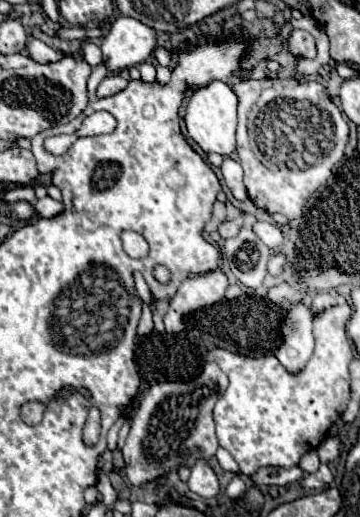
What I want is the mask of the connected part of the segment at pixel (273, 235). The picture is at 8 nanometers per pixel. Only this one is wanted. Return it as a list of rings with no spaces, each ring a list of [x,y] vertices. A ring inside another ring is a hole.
[[[255,223],[253,225],[253,231],[257,233],[257,237],[271,249],[277,249],[281,243],[283,243],[283,233],[275,227],[275,225],[269,225],[269,223]]]

